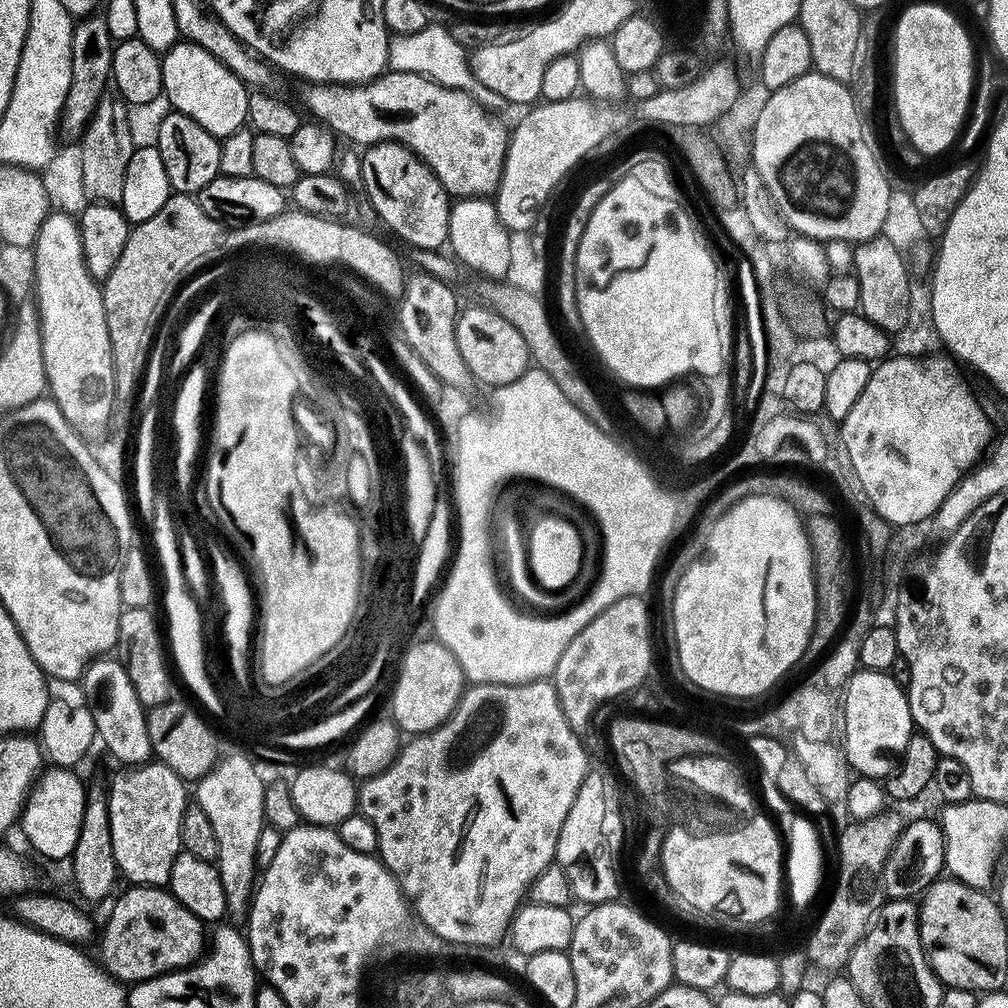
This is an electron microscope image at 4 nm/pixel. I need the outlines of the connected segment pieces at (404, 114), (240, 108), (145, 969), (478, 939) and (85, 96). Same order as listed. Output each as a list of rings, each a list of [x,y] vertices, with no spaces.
[[[385,71],[384,75],[377,76],[375,80],[369,80],[366,84],[308,84],[305,87],[304,104],[313,112],[317,121],[323,122],[337,137],[349,140],[352,144],[367,146],[369,144],[385,144],[388,140],[395,140],[398,144],[404,144],[414,153],[419,160],[424,161],[426,167],[442,182],[442,186],[448,191],[449,197],[452,198],[488,198],[495,193],[499,186],[500,173],[503,170],[504,159],[506,158],[509,129],[504,129],[504,124],[500,121],[501,117],[482,107],[478,101],[471,97],[470,93],[463,92],[460,89],[450,89],[446,86],[439,85],[438,82],[432,81],[429,77],[420,76],[417,73]]]
[[[177,42],[162,56],[163,95],[168,96],[175,111],[186,114],[202,126],[211,136],[223,138],[234,134],[234,130],[245,127],[248,120],[249,89],[214,54],[202,50],[202,46]]]
[[[128,886],[125,889],[111,901],[108,921],[100,932],[98,963],[109,976],[125,986],[135,986],[168,972],[189,968],[204,956],[206,924],[172,896],[167,887]]]
[[[551,679],[531,680],[529,684],[474,684],[469,683],[464,689],[458,706],[434,730],[413,735],[412,740],[401,747],[394,762],[382,774],[371,776],[358,788],[359,815],[370,818],[374,822],[374,830],[378,830],[378,859],[390,870],[390,874],[400,884],[404,895],[410,901],[410,908],[418,920],[430,931],[440,935],[453,946],[459,944],[476,944],[477,949],[499,945],[499,940],[509,935],[512,917],[525,903],[529,886],[553,864],[558,846],[558,834],[562,834],[562,822],[566,822],[566,814],[570,814],[570,806],[574,806],[574,798],[590,770],[588,756],[584,753],[581,737],[566,722],[566,714],[562,714],[560,699],[556,693],[556,685]]]
[[[102,14],[83,17],[72,29],[72,81],[68,91],[68,103],[62,113],[62,136],[79,141],[95,113],[95,108],[110,88],[112,79],[112,49],[114,41],[106,30],[106,18]]]

